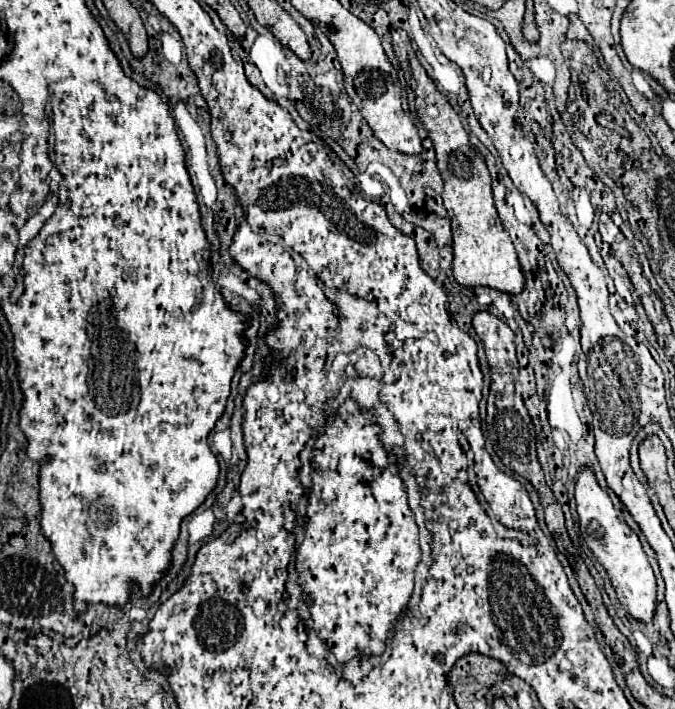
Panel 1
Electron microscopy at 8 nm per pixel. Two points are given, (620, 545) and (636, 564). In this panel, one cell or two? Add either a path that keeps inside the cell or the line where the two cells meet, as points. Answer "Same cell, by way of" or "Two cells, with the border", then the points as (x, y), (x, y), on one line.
Same cell, by way of (624, 558)

